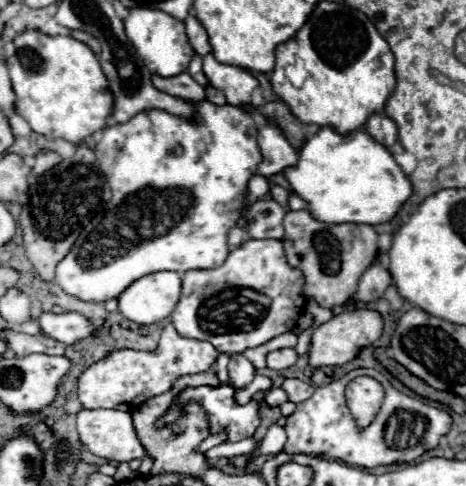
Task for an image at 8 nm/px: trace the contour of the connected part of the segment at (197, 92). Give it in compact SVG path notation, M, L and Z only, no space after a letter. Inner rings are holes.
M186 72L178 74L178 76L170 76L170 78L164 78L164 76L152 76L152 84L170 94L170 96L176 96L176 98L184 98L184 100L190 100L190 102L200 102L204 100L204 88Z

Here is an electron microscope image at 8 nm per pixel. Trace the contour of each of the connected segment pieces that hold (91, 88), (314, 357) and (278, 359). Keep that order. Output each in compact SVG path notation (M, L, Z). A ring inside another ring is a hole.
M24 30L14 38L16 54L6 58L16 94L14 108L36 134L64 138L80 144L86 136L106 126L112 110L108 80L94 52L72 36L48 36L38 30Z
M354 308L348 312L342 312L334 318L330 318L328 322L320 324L314 332L312 332L312 340L310 340L310 354L308 354L308 362L312 368L322 368L322 366L342 366L346 362L350 362L360 348L370 346L374 340L380 338L382 334L382 316L374 310L362 310L362 308Z
M282 348L282 350L274 350L266 356L268 368L272 370L286 370L296 362L296 350L294 348Z

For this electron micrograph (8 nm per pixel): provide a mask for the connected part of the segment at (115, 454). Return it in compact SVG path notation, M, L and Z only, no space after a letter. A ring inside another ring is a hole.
M80 410L76 414L76 426L80 434L80 442L96 456L102 456L110 462L130 462L134 458L142 458L146 452L136 438L132 428L130 412L118 410L118 414L96 414L96 410Z

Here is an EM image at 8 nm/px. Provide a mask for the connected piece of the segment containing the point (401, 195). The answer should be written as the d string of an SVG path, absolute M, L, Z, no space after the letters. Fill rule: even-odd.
M320 128L312 138L304 142L298 154L298 162L284 170L294 194L298 194L306 204L308 212L328 224L342 222L364 222L364 224L384 224L412 194L412 184L408 176L394 162L392 154L368 136L364 130L350 134L338 134L332 128Z

